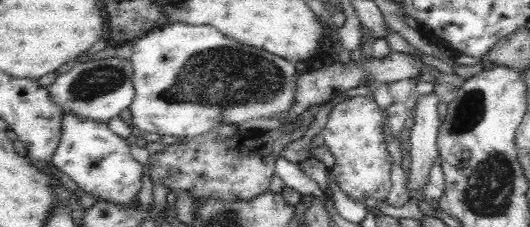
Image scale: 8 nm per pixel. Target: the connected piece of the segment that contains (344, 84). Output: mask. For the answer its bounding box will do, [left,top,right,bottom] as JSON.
[275,52,430,123]

